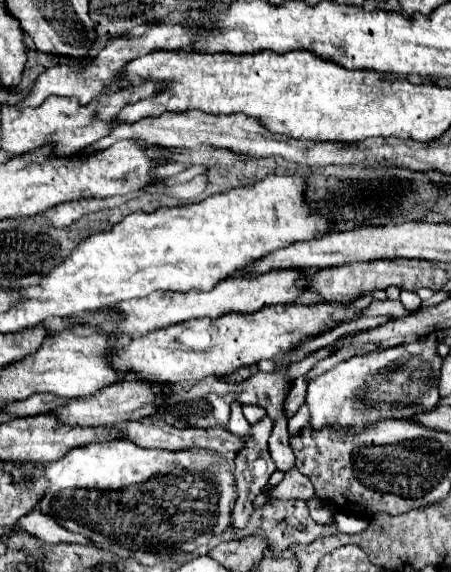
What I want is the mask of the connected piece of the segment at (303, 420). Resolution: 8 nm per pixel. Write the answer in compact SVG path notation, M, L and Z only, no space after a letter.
M301 406L291 418L289 418L289 436L293 438L301 428L305 428L309 424L309 410L305 406Z

